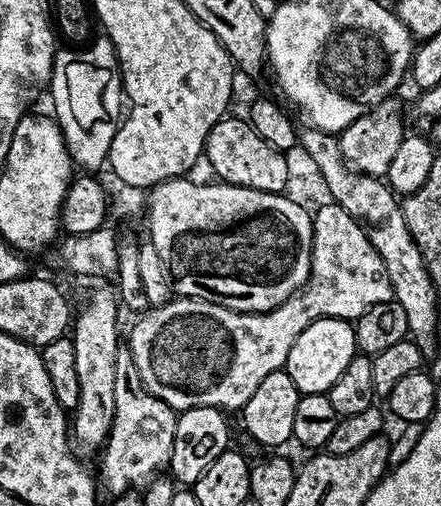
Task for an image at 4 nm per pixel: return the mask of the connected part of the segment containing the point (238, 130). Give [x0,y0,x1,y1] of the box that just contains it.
[204,117,287,191]

